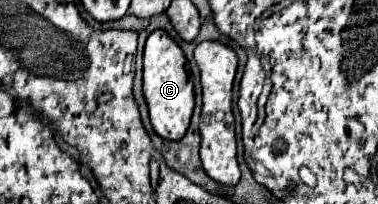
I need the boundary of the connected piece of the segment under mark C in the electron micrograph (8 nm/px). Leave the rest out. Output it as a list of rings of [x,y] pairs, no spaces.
[[[154,30],[146,40],[142,88],[154,132],[164,140],[182,140],[194,110],[194,84],[186,70],[186,58],[182,50],[164,30]]]

